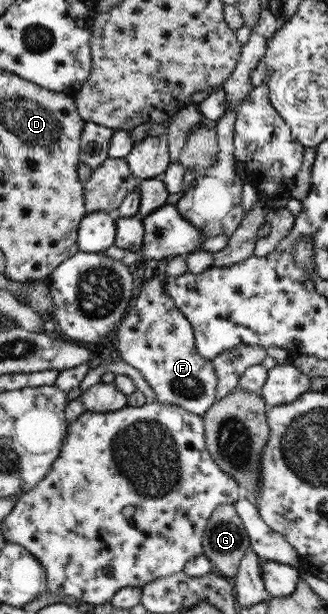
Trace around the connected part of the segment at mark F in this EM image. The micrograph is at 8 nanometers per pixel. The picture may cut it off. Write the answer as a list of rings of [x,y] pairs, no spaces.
[[[147,277],[133,307],[114,330],[114,335],[111,334],[114,350],[125,364],[140,370],[156,393],[157,402],[178,405],[192,414],[204,415],[217,400],[214,364],[198,354],[193,328],[166,293],[164,279]]]

